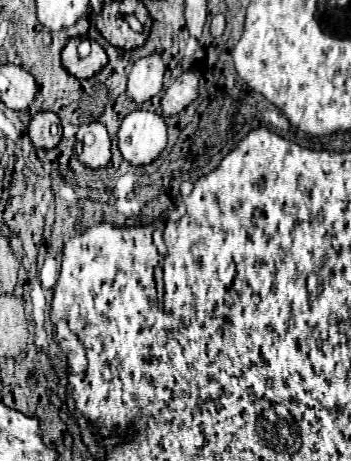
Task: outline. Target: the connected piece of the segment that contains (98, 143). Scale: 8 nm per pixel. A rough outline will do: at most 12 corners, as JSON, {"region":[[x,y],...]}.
{"region":[[101,122],[79,126],[77,158],[89,168],[111,160]]}

